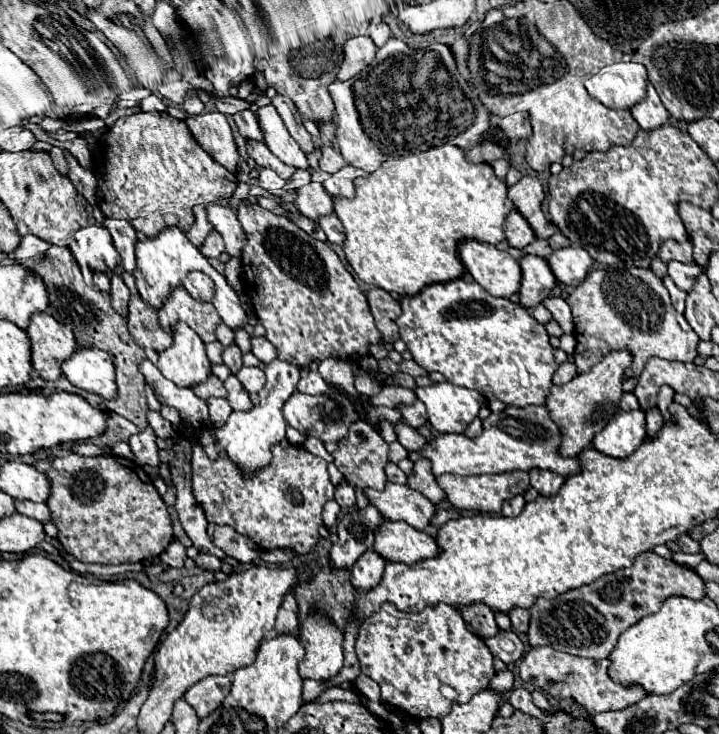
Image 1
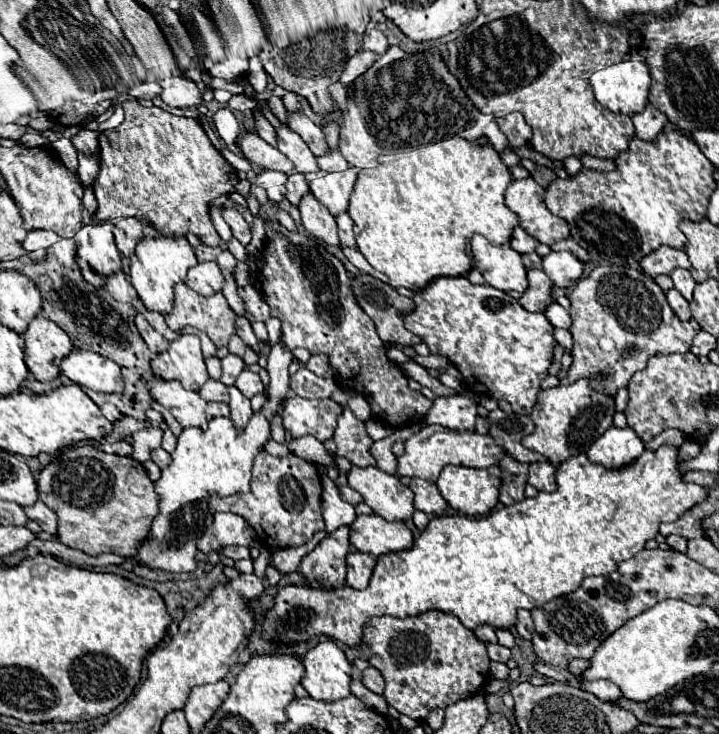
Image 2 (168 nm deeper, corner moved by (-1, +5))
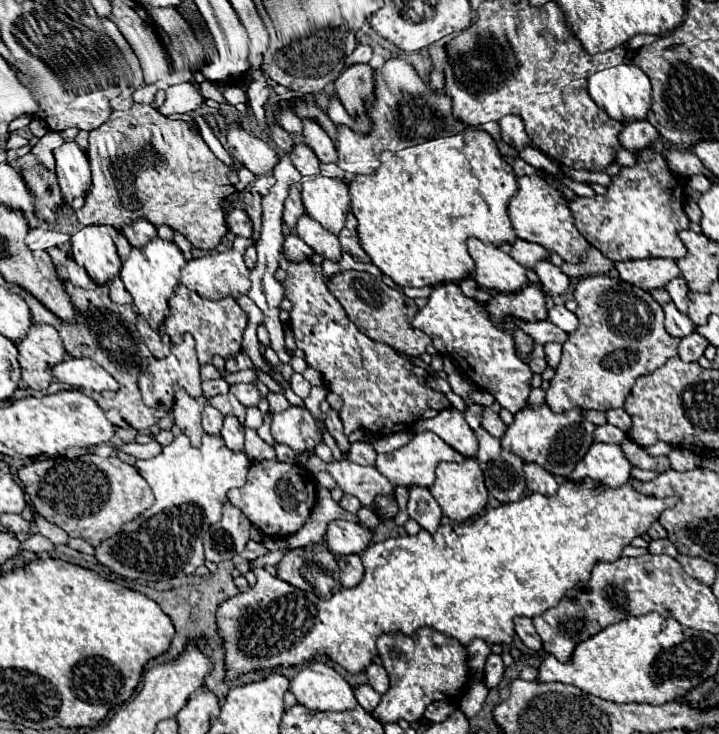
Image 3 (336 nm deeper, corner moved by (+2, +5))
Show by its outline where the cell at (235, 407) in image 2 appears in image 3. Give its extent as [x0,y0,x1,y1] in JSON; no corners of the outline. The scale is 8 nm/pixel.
[220,416,244,450]

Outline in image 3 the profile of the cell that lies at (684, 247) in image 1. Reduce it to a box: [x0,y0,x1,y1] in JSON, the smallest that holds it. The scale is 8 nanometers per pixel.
[616,258,680,290]

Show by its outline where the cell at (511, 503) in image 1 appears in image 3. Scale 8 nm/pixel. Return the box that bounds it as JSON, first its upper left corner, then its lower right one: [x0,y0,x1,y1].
[476,428,524,502]

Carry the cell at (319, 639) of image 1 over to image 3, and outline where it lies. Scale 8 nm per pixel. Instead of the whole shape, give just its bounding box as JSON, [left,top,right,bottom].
[290,662,358,710]

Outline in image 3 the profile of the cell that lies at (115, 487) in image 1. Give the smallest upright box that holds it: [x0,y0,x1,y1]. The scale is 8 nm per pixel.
[18,452,154,546]

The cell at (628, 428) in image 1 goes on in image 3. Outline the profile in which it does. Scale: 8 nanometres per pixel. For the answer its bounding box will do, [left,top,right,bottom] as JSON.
[568,442,632,488]

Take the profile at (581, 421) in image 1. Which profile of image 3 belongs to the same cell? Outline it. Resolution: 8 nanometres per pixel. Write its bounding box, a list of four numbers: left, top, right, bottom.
[500,404,596,478]

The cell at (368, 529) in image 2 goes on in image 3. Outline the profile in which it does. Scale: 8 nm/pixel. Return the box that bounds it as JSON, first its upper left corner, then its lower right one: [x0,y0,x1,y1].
[326,520,372,554]

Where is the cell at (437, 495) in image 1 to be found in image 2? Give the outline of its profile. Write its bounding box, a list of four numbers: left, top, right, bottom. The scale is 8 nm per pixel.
[409,478,447,516]

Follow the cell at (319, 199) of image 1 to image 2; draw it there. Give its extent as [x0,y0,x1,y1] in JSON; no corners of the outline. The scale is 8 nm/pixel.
[299,194,339,246]

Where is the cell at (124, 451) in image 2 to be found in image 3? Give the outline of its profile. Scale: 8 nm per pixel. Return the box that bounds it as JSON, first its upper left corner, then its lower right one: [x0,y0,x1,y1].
[116,440,162,460]

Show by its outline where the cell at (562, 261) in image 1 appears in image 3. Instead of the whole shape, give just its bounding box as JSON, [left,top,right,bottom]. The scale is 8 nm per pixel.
[534,260,570,296]

